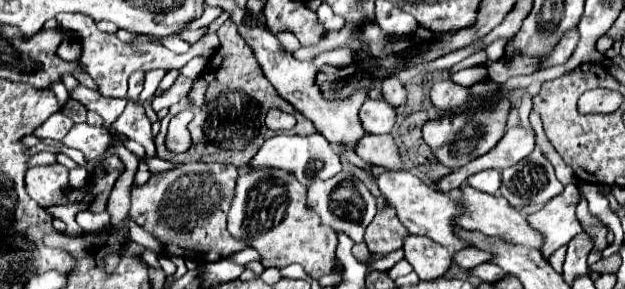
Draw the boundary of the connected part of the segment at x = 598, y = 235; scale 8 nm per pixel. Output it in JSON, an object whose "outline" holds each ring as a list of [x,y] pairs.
{"outline":[[[581,198],[579,206],[577,206],[577,218],[579,218],[583,230],[585,230],[585,232],[593,238],[593,242],[595,242],[595,248],[592,252],[602,251],[603,248],[607,248],[607,230],[609,230],[609,228],[607,228],[597,216],[593,216],[593,214],[589,212],[585,198]]]}

